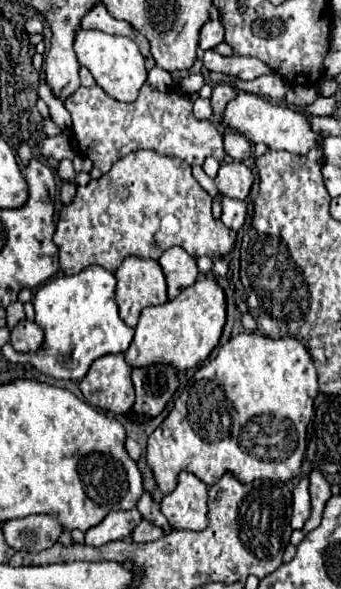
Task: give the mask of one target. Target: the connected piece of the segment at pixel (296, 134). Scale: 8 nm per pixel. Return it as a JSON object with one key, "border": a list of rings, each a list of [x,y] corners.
{"border":[[[239,92],[237,98],[229,102],[229,108],[225,108],[223,114],[223,122],[253,144],[267,144],[271,150],[287,150],[297,156],[305,156],[309,150],[323,146],[325,140],[325,134],[315,132],[303,112],[285,104],[273,104],[271,100],[249,92]]]}

